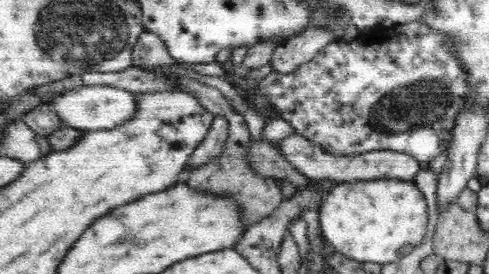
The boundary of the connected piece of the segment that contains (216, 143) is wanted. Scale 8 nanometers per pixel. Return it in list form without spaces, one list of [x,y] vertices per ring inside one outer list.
[[[220,114],[214,115],[208,135],[198,144],[198,147],[192,153],[192,157],[188,159],[188,163],[184,167],[185,173],[188,173],[190,168],[203,166],[203,163],[206,163],[210,158],[220,155],[228,134],[228,120]]]

